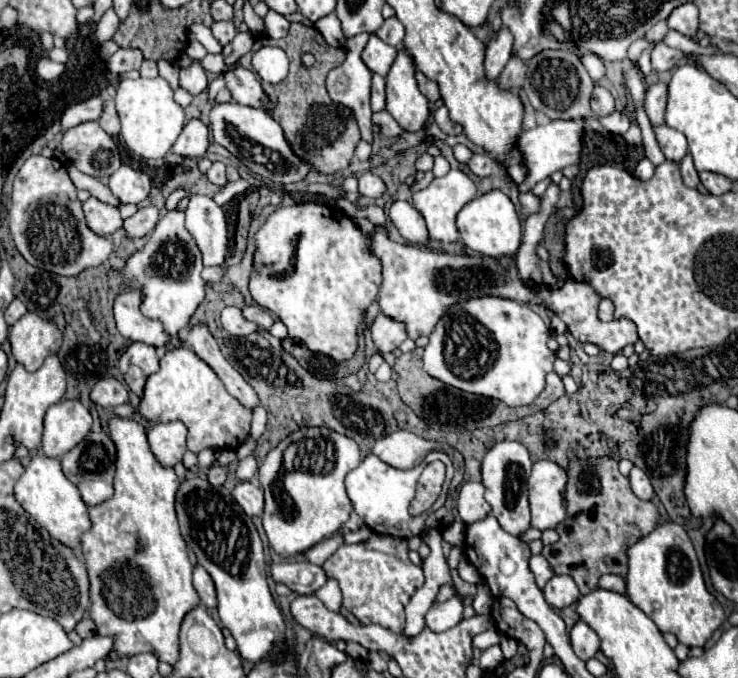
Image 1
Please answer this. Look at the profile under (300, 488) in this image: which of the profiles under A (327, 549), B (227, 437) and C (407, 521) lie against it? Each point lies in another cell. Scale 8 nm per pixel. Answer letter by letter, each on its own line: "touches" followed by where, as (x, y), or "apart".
A: touches (319, 541)
B: apart
C: touches (345, 487)

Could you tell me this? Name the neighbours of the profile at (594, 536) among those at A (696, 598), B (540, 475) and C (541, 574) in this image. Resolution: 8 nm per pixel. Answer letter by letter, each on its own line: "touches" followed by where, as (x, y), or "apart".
A: touches (634, 543)
B: touches (563, 498)
C: touches (548, 563)

